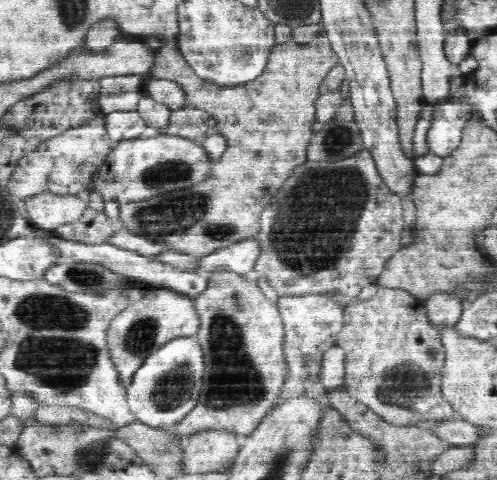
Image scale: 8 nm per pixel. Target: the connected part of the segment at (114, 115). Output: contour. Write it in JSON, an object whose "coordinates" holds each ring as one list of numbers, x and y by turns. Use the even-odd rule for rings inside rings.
{"coordinates":[[112,110,104,115,107,133,114,144,137,139,147,126,147,122,137,110]]}

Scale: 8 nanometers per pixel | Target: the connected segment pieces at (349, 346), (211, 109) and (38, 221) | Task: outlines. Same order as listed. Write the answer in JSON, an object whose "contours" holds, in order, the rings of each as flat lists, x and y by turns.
{"contours":[[[378,287,371,299,348,304,344,318,343,327,336,336,336,344,345,352,346,382,343,386,352,398,367,404,386,422,394,424,459,419,459,415,452,411,440,392,445,363,444,334,428,323,421,300,412,298,412,295,400,289]],[[323,28,315,40,299,45,293,40,278,43,269,56,266,72,260,80,244,87,222,88,212,83,205,83,196,78,192,69,181,58,176,44,161,45,159,63,150,76,158,80,174,80,182,84,187,92,188,104,202,108,217,119,219,132,227,138,227,149,216,160,211,175,190,188,160,193,144,200,124,202,120,204,119,216,132,232,140,232,148,239,172,242,176,251,187,253,192,257,208,255,210,252,242,240,253,238,260,228,262,210,273,202,272,196,282,186,282,182,292,174,296,166,306,162,306,150,314,134,314,124,318,122,316,101,321,95,326,75,340,64,337,54]],[[38,195,21,202,33,227,53,230,80,218,89,207,83,195]]]}

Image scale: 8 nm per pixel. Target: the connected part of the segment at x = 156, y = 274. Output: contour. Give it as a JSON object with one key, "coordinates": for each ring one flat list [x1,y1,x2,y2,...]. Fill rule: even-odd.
{"coordinates":[[58,237,58,247,62,251,64,257,76,257,80,261,91,261,94,263,102,264,106,268,116,270,116,273,123,273,126,276,134,277,149,289,164,289,184,295,190,298,192,301,198,300,199,296,209,289,209,276,203,273,195,273,192,271,186,271,182,268,172,266,164,260,158,260,156,257,146,257,140,255,134,250,118,247,113,243,96,244,91,246,90,244,80,244,77,242,66,241]]}

